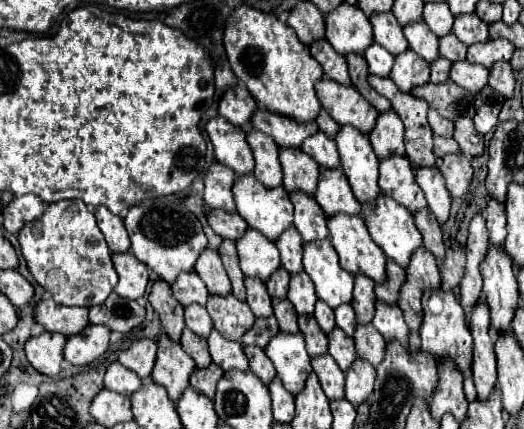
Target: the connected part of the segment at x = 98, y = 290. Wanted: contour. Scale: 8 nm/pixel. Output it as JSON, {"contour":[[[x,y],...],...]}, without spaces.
{"contour":[[[83,201],[49,203],[37,221],[29,221],[19,231],[19,245],[33,279],[61,305],[101,305],[117,285],[119,277],[113,271],[111,251]]]}

